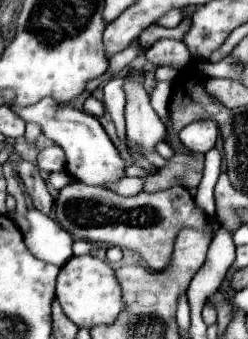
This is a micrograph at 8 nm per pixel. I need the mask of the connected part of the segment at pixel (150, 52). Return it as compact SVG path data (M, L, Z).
M158 40L146 50L146 58L156 66L182 68L190 62L190 52L182 40Z

